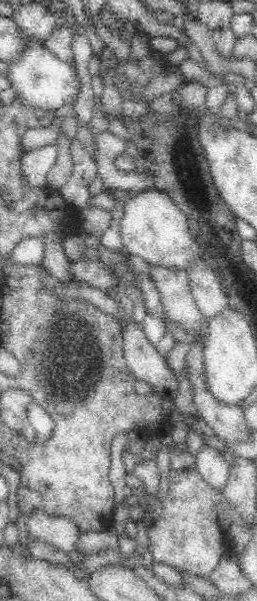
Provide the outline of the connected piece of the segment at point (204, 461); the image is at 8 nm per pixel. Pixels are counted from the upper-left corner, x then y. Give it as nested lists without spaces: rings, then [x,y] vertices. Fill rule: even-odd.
[[[203,445],[195,457],[195,465],[210,486],[223,490],[228,479],[229,464],[220,455],[220,450]]]

